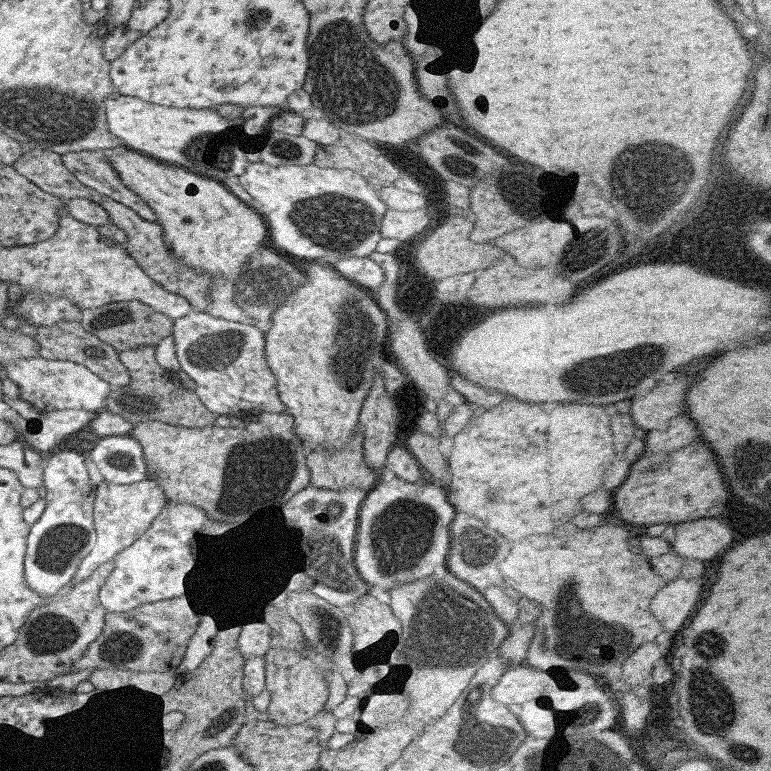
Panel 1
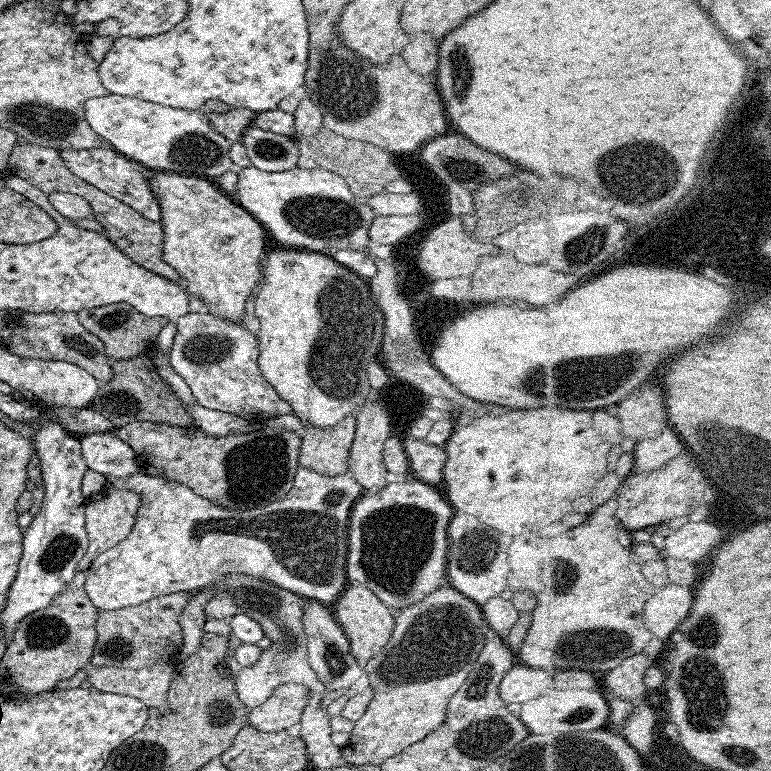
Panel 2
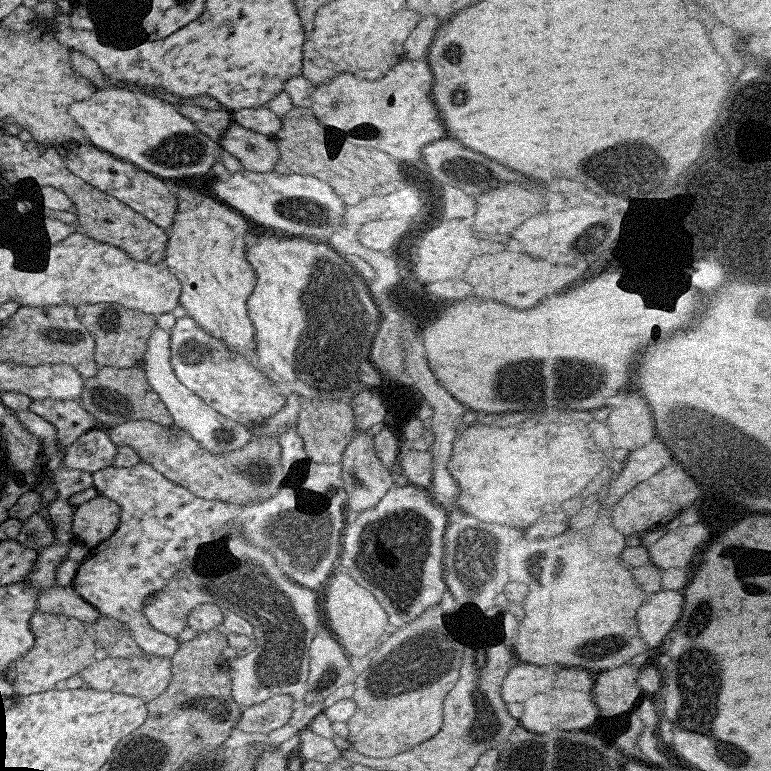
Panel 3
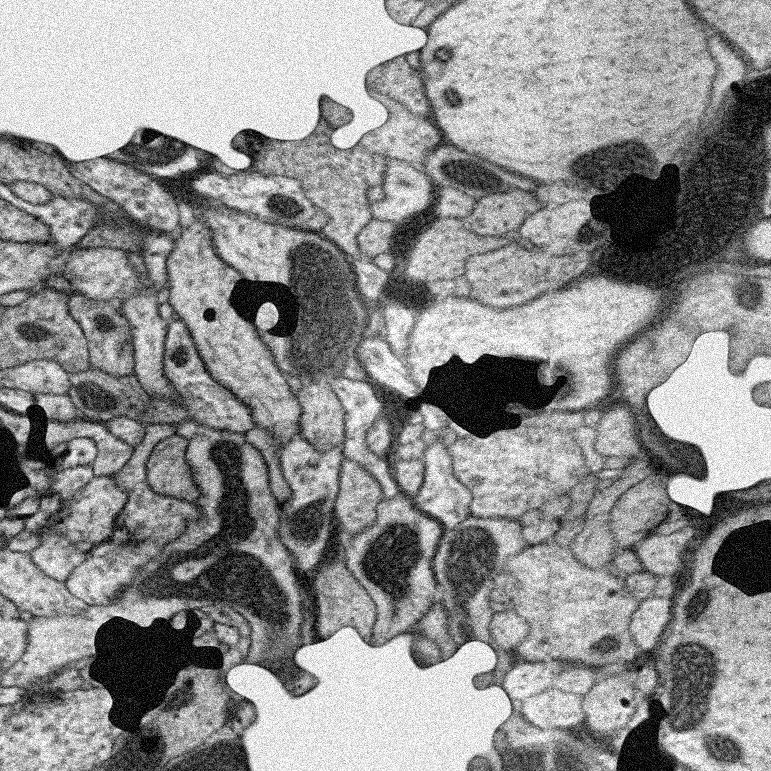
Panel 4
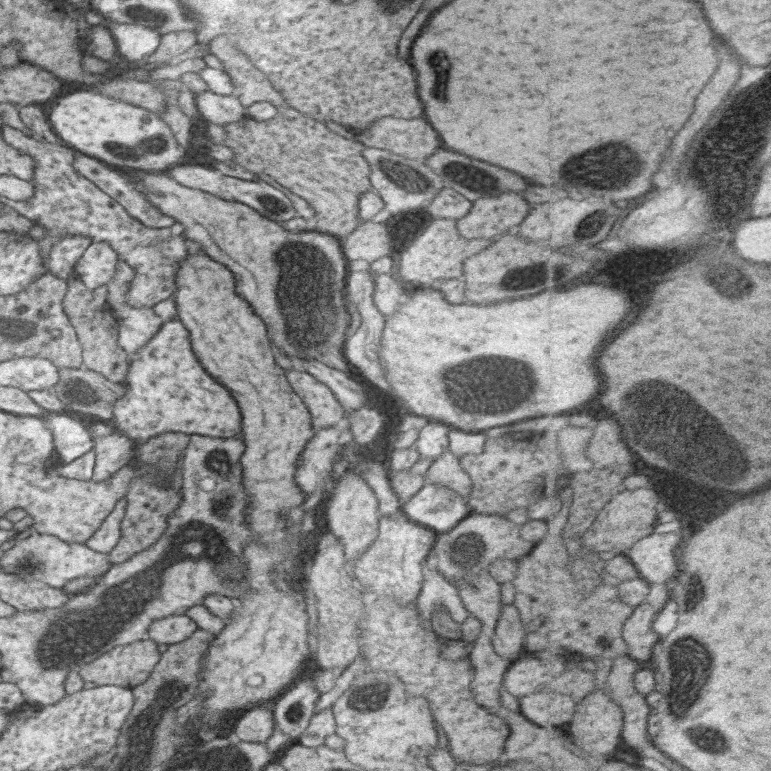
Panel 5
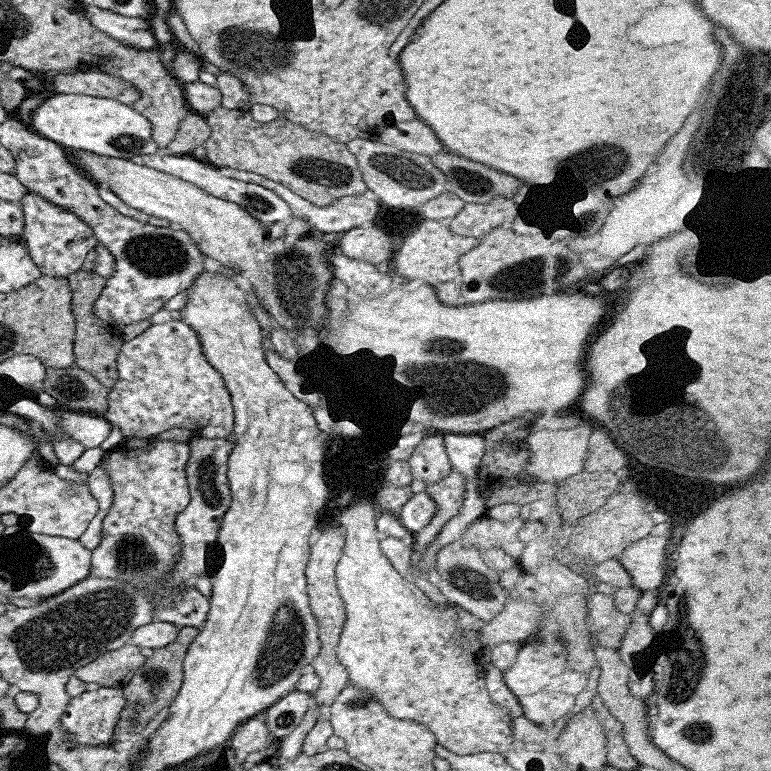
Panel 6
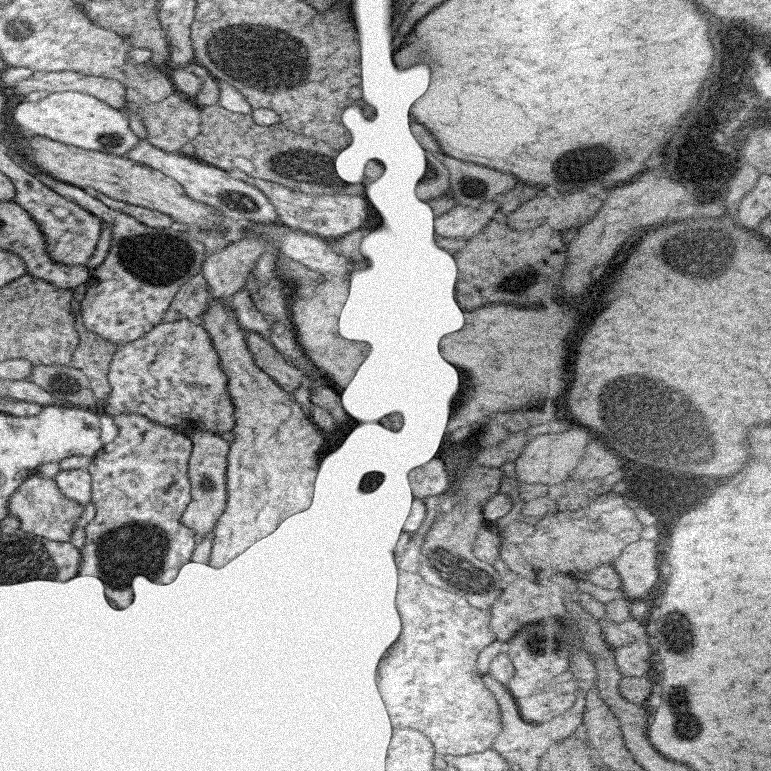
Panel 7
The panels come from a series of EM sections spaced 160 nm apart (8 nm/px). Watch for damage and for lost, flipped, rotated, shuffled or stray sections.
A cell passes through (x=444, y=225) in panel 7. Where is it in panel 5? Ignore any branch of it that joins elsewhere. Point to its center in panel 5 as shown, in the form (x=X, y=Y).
(x=488, y=217)

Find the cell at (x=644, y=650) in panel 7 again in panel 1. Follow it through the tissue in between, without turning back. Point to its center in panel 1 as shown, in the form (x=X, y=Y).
(x=674, y=606)

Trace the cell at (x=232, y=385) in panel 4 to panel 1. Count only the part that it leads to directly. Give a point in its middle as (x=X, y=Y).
(x=204, y=227)

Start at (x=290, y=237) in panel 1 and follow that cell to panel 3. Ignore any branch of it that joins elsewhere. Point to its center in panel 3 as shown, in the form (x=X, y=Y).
(x=295, y=205)

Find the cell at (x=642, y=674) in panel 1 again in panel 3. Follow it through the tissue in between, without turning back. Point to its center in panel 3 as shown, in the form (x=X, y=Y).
(x=617, y=691)

